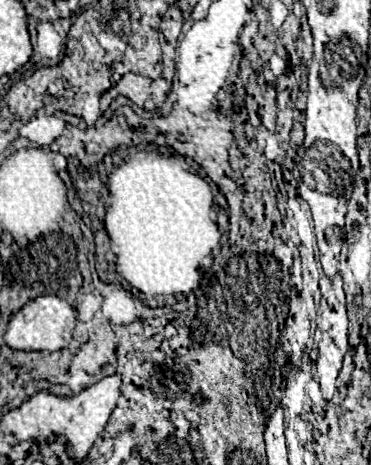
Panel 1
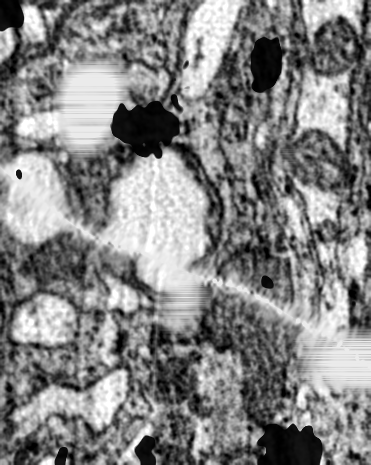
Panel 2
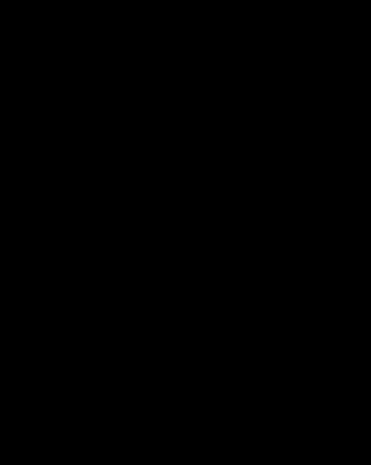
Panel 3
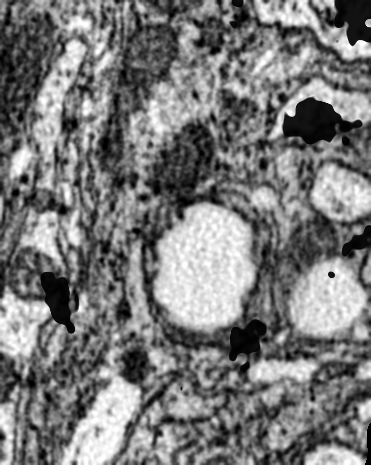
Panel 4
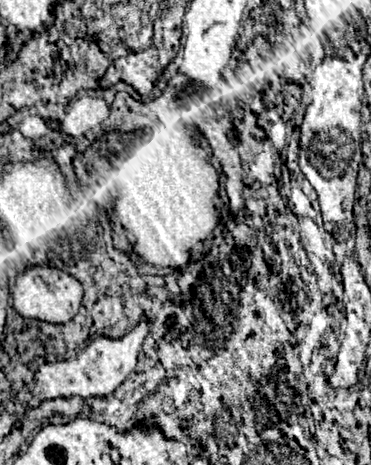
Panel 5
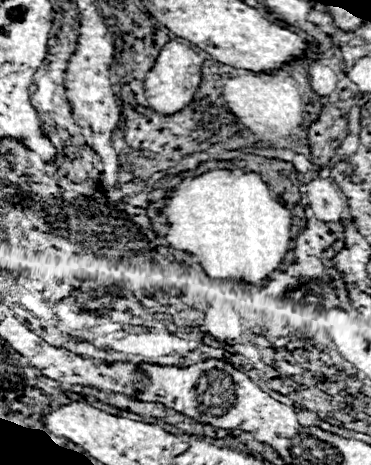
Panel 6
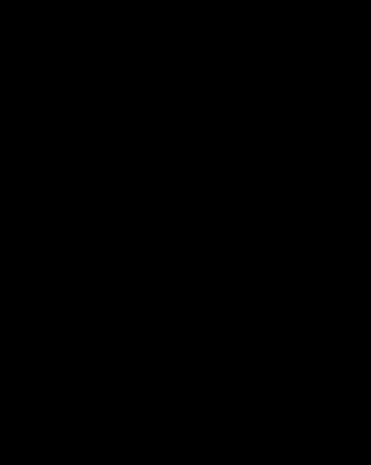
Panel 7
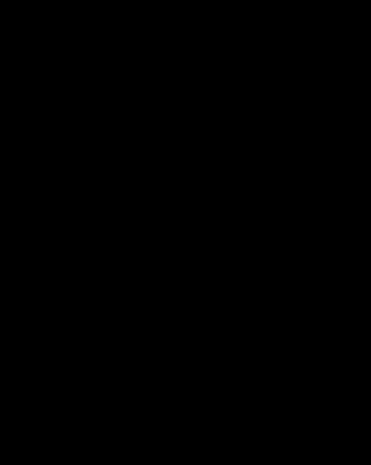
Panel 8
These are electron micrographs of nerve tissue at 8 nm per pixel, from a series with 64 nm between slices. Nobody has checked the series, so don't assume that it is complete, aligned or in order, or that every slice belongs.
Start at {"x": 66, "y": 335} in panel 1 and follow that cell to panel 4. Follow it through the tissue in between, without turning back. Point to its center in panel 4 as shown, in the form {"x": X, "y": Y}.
{"x": 343, "y": 195}

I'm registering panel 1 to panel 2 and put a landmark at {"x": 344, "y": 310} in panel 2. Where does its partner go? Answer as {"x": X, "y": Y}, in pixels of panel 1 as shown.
{"x": 347, "y": 317}

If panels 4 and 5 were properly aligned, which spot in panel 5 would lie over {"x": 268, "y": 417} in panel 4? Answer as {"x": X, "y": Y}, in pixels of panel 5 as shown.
{"x": 56, "y": 76}

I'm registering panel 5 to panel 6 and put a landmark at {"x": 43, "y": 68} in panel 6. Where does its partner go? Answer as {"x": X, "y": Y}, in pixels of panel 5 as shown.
{"x": 98, "y": 413}

